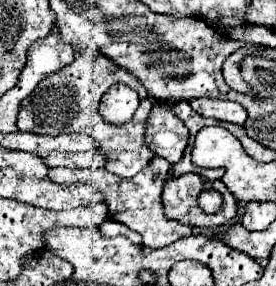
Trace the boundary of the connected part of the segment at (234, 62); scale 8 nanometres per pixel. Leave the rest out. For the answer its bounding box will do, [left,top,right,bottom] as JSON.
[225,50,253,94]

